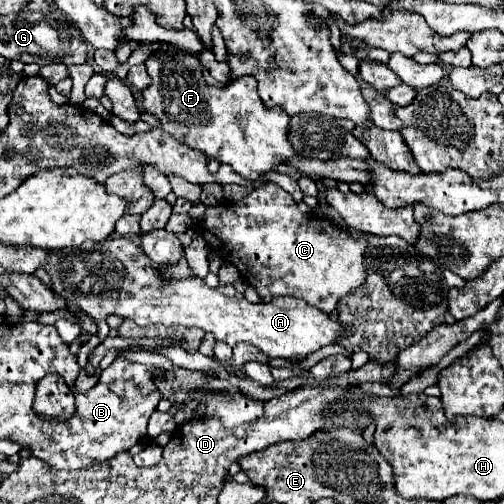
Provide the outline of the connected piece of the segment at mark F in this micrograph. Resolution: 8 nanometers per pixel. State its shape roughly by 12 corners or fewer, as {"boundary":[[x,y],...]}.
{"boundary":[[174,45],[144,61],[160,129],[256,181],[296,155],[256,79],[208,85]]}

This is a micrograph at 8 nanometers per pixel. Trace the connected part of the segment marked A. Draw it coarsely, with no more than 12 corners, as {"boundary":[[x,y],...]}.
{"boundary":[[126,237],[52,251],[54,291],[98,321],[198,327],[308,357],[350,331],[302,299],[166,281]]}

